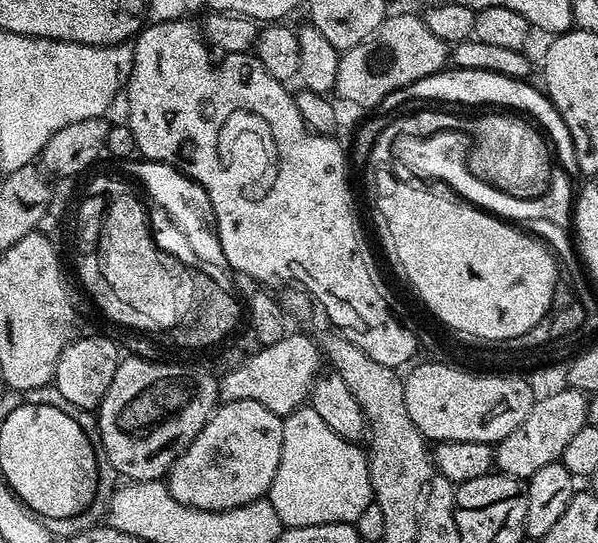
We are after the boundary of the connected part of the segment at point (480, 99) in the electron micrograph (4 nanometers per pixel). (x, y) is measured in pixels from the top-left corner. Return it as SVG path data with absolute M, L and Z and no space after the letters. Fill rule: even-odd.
M445 69L442 71L442 79L434 79L434 83L430 83L430 87L422 87L422 91L434 91L434 95L438 95L438 91L442 91L442 95L446 95L446 105L463 103L466 106L463 108L466 109L481 108L478 106L483 103L483 108L486 109L510 109L506 107L515 107L518 111L527 111L546 130L547 136L545 138L548 140L557 162L562 167L566 166L572 173L577 172L578 162L572 145L572 137L568 133L568 125L564 125L560 113L550 104L545 94L537 86L535 87L530 84L530 81L510 79L506 75L492 73L491 71Z

